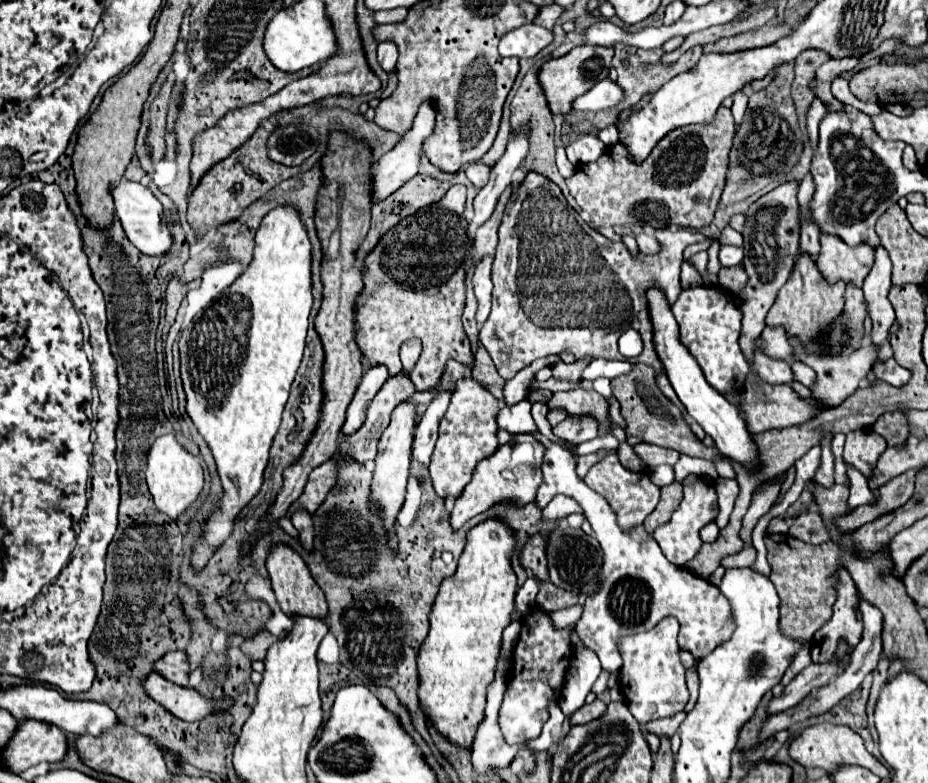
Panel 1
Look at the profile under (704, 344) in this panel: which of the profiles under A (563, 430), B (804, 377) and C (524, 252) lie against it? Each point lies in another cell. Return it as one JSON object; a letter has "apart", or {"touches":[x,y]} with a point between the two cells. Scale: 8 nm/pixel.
{"A":"apart","B":{"touches":[791,370]},"C":{"touches":[677,297]}}

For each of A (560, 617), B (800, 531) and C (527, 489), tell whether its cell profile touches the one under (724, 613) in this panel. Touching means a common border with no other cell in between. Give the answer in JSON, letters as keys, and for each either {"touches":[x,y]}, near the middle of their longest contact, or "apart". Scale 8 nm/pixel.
{"A":{"touches":[579,617]},"B":"apart","C":{"touches":[542,457]}}

